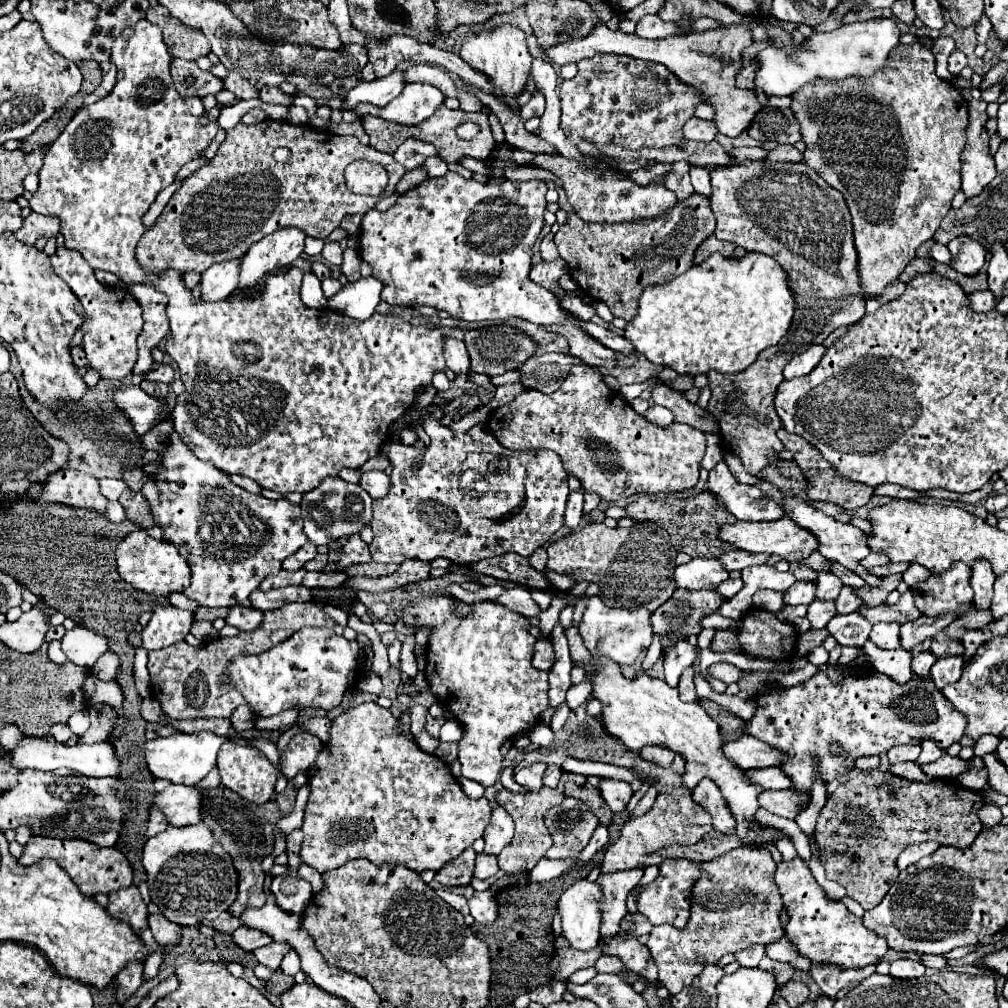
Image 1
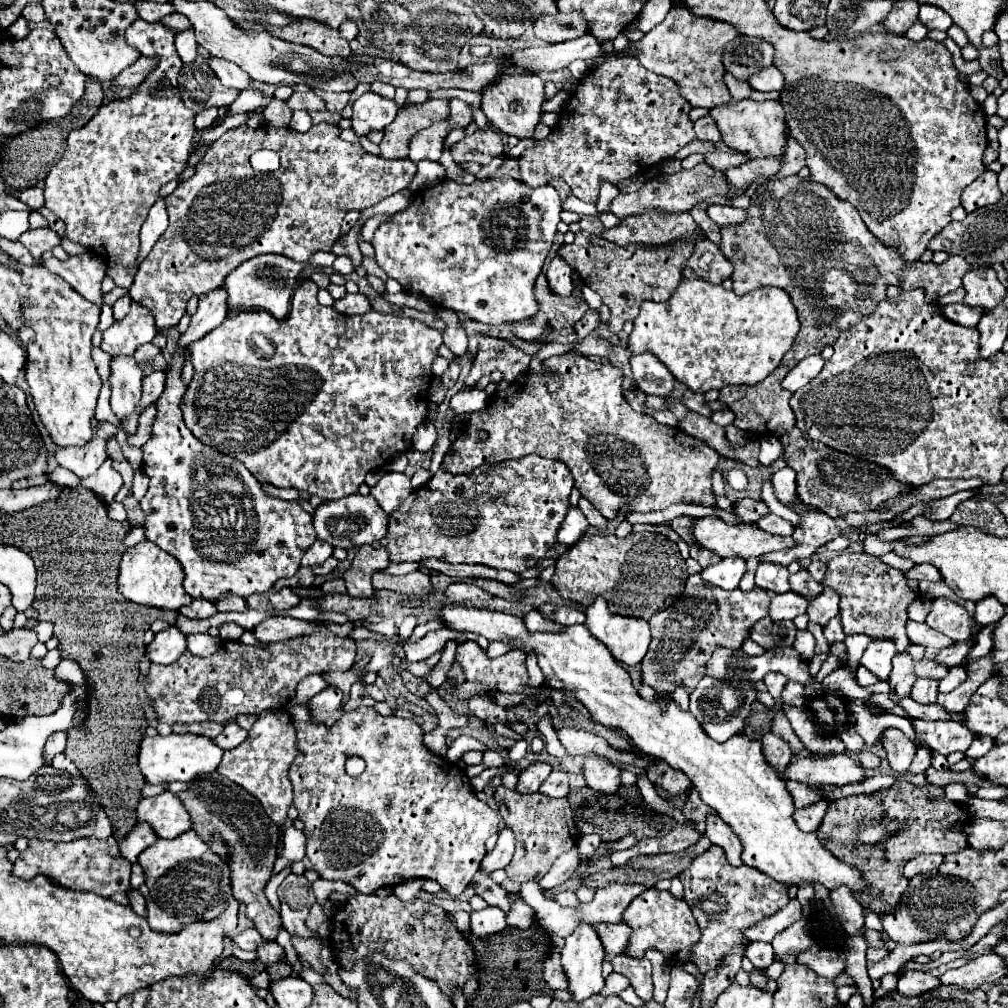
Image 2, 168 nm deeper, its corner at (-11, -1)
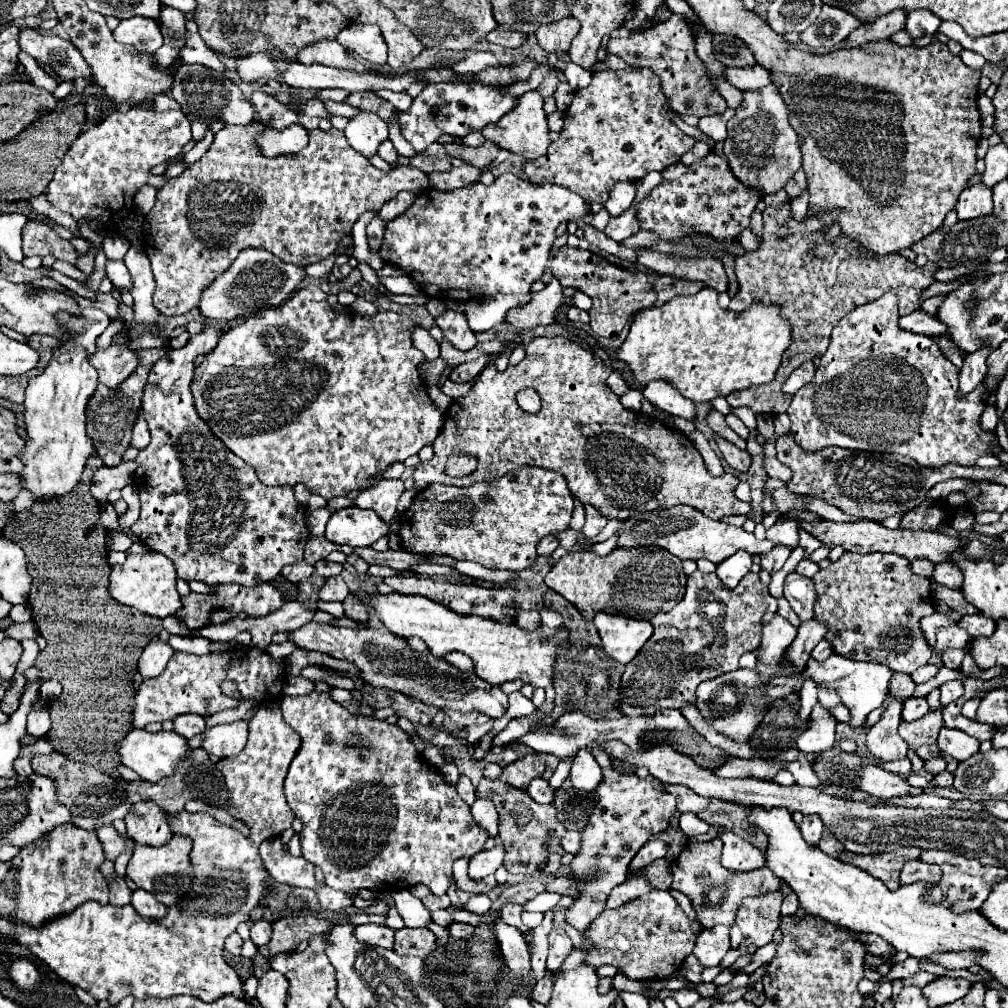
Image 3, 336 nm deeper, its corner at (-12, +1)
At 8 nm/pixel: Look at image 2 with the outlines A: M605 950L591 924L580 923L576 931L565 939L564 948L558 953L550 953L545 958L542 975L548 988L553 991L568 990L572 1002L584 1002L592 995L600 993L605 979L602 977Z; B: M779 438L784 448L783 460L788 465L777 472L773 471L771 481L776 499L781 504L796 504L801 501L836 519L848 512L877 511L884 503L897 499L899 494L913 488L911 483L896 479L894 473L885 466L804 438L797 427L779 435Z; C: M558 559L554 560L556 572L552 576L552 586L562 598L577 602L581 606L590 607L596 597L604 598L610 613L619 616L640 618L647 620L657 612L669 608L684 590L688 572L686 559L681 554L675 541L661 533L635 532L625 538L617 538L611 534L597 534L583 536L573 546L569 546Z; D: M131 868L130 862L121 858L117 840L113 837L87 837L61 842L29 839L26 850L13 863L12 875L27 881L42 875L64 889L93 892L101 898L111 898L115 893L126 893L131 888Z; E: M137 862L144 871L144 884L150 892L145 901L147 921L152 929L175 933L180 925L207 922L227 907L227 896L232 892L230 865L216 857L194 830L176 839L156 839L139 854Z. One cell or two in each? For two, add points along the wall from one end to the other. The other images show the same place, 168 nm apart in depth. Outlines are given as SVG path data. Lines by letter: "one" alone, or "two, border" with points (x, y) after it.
A: two, border (559, 953), (559, 962), (564, 977), (567, 980), (567, 989)
B: two, border (787, 466), (795, 474), (795, 493), (798, 500)
C: one
D: one
E: two, border (151, 896), (151, 899), (157, 905), (173, 915), (181, 924)

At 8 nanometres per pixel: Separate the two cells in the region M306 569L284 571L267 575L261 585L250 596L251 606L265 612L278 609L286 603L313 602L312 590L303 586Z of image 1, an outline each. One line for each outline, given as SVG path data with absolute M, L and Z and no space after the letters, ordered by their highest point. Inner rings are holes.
M282 568L278 573L267 575L258 588L261 591L269 591L271 589L301 585L305 574L306 569L304 568L294 572L284 571Z
M301 585L288 586L269 591L261 591L257 588L250 596L251 606L265 612L270 609L278 609L286 603L313 602L312 590Z

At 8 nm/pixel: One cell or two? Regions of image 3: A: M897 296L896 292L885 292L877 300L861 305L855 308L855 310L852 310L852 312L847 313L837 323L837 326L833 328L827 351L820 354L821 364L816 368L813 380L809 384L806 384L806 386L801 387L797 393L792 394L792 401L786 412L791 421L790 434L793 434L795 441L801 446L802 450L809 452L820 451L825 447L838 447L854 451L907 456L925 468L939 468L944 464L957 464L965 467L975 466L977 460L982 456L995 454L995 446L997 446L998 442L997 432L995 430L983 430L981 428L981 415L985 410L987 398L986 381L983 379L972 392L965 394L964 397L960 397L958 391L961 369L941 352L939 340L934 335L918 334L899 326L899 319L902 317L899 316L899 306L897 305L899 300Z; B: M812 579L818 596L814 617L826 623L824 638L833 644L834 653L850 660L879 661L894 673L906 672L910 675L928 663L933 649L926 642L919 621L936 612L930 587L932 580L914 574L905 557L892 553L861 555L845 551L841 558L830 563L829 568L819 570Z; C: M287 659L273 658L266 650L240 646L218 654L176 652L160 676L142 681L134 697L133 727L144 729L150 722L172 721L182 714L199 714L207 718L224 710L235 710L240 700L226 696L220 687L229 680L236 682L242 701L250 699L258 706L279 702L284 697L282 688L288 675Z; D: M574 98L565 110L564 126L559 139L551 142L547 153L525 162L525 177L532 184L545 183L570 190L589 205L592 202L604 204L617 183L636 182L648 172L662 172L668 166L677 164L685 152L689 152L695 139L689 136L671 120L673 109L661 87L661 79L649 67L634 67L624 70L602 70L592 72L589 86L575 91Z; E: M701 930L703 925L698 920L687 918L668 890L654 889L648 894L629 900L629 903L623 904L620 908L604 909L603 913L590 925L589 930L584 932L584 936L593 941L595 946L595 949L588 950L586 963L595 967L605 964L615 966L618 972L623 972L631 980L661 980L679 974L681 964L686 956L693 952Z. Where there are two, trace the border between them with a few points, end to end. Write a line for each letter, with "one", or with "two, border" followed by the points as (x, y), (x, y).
A: one
B: one
C: one
D: one
E: one

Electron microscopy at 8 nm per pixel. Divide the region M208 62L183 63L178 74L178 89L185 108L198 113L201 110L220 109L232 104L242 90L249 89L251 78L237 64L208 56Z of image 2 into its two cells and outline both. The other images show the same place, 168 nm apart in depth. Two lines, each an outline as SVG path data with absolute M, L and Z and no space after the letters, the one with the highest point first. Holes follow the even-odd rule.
M211 55L207 60L208 66L220 79L223 86L240 91L249 89L251 78L237 64Z
M206 62L183 63L177 82L184 107L194 113L228 108L241 92L223 86Z

